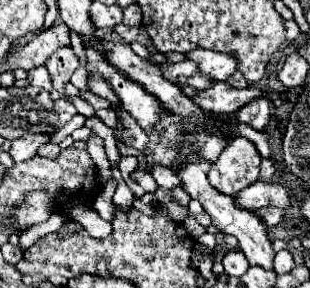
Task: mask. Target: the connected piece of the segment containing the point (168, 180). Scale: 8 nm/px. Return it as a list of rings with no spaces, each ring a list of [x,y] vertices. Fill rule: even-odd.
[[[154,165],[151,175],[159,187],[165,189],[182,187],[180,178],[174,172],[161,165]]]

